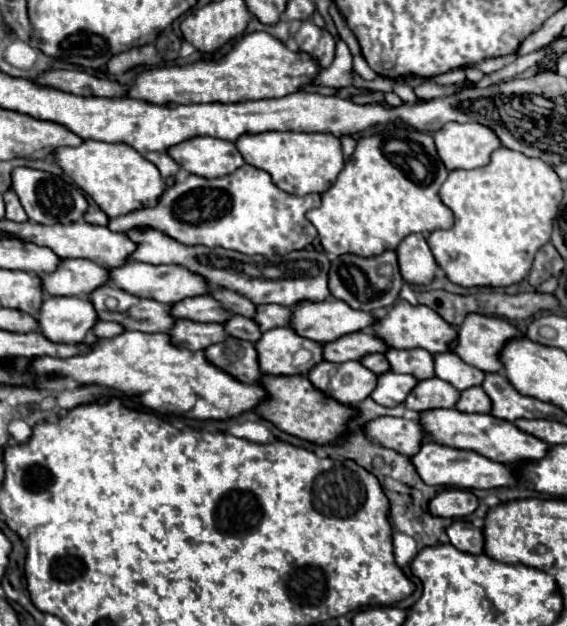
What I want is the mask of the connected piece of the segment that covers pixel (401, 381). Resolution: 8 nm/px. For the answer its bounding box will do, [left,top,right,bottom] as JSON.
[370,371,418,407]

